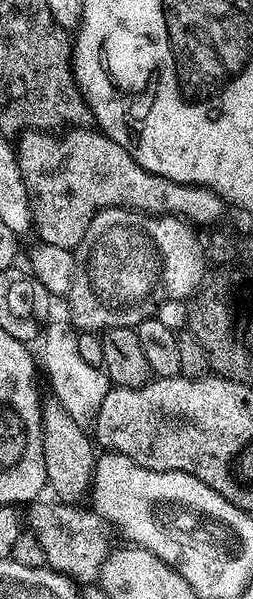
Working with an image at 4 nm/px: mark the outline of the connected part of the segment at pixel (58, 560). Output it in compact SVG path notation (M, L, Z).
M35 503L30 506L32 509L31 521L29 517L29 529L41 539L41 547L45 547L47 565L55 572L62 573L72 582L98 582L100 570L106 563L107 557L113 552L113 546L111 546L112 530L107 522L94 511L82 513L79 507L72 507L67 503L39 504Z

